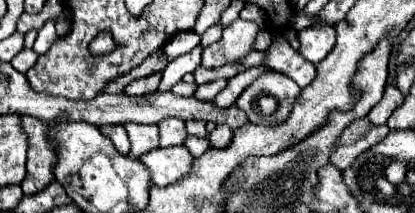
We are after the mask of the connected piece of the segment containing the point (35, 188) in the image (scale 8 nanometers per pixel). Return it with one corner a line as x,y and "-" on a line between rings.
20,116
22,128
28,134
28,160
26,160
26,178
22,182
24,194
36,194
48,186
52,176
52,166
56,162
56,152
48,140
48,124
32,116

